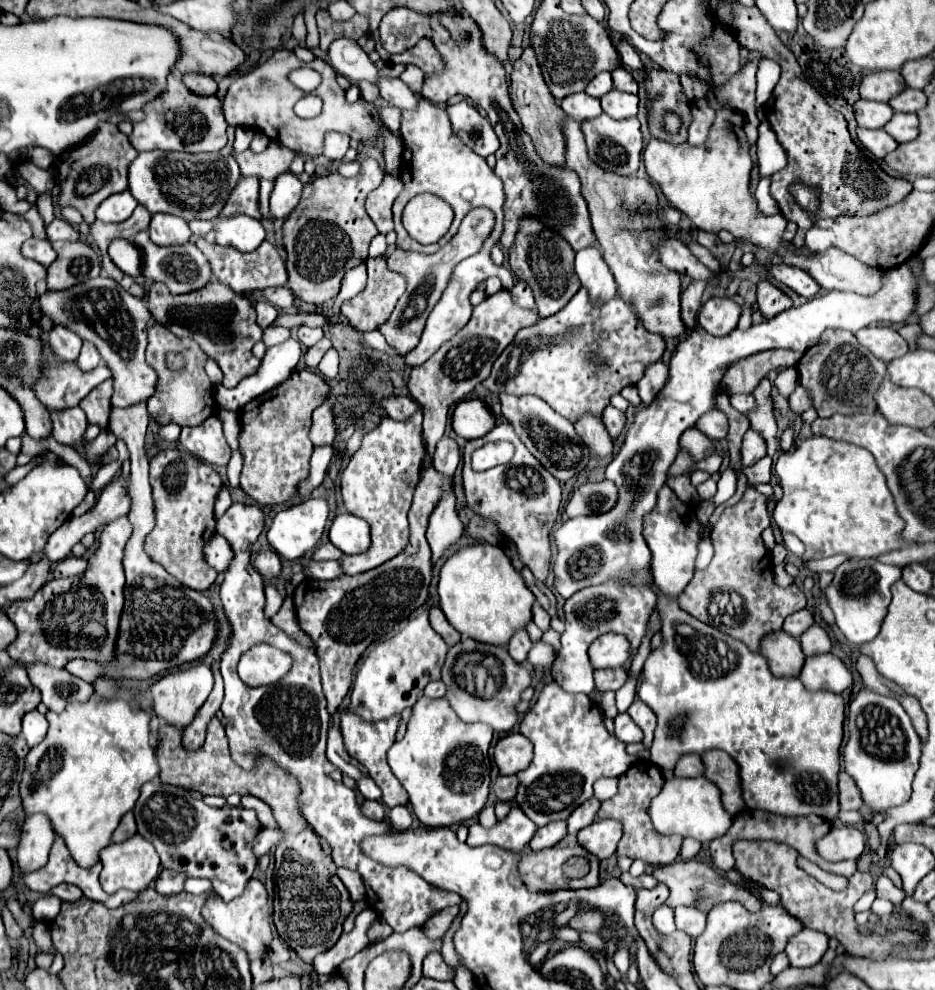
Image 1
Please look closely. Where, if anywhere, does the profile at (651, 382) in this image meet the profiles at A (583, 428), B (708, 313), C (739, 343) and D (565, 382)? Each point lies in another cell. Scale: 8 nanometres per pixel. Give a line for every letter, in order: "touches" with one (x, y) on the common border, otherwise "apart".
A: apart
B: apart
C: touches (661, 387)
D: touches (645, 369)

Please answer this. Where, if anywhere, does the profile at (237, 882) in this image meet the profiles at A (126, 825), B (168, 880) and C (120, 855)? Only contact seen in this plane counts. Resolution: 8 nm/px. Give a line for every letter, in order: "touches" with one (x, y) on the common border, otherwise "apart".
A: touches (134, 819)
B: touches (176, 871)
C: touches (152, 845)

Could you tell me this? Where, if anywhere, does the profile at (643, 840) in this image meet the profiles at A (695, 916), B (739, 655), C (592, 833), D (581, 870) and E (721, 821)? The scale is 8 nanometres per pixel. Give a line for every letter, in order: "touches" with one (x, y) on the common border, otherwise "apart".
A: apart
B: touches (656, 765)
C: touches (620, 825)
D: apart
E: touches (651, 819)

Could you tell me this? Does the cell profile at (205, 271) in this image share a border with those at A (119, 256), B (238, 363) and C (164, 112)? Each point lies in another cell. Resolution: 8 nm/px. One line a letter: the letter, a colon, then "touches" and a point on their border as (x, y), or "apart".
A: touches (142, 254)
B: touches (181, 293)
C: apart

